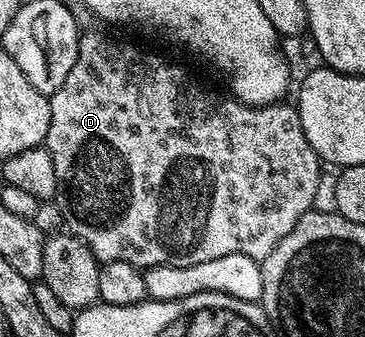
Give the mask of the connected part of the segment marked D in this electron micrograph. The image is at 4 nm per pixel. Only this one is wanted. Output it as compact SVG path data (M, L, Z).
M83 31L79 35L78 53L72 71L68 73L68 78L64 78L64 86L48 98L50 125L44 147L52 154L52 162L56 162L65 227L79 236L102 264L132 262L137 268L145 270L152 266L196 266L196 262L212 262L212 258L224 258L224 254L248 254L248 258L259 262L268 258L268 254L276 250L280 238L284 238L284 234L288 234L292 226L296 226L296 222L313 209L316 186L323 171L316 150L312 150L304 134L304 126L300 126L297 107L293 103L279 102L254 108L235 100L233 95L221 96L205 88L200 81L193 80L188 69L154 52L145 52L126 40L117 40L106 32L98 31Z

